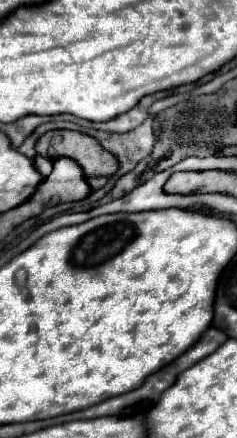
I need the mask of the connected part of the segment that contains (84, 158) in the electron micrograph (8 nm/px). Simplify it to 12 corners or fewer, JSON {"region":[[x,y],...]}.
{"region":[[45,132],[37,154],[69,156],[93,190],[119,170],[117,158],[85,134]]}

